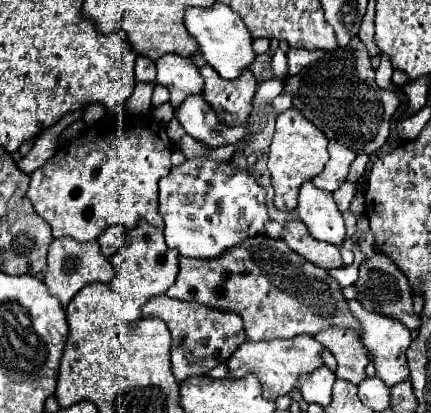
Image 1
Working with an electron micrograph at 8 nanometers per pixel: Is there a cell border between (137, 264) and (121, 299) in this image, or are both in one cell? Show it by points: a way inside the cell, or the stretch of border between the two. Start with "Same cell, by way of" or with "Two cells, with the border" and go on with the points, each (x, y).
Same cell, by way of (121, 278)

